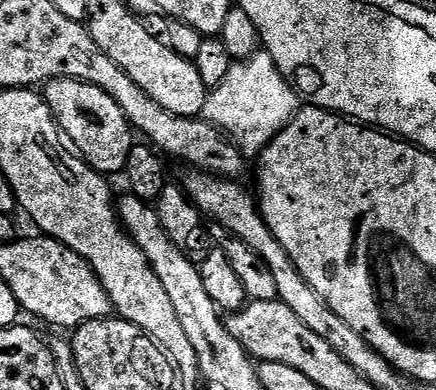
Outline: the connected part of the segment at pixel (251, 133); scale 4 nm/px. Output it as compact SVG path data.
M261 49L250 59L234 62L231 73L227 73L227 77L223 77L223 81L218 87L210 90L205 102L203 118L205 122L214 123L219 129L227 132L236 141L238 147L245 152L246 156L257 157L297 114L299 110L297 99L299 100L299 95L293 84L277 68L273 58L269 56L269 52Z

